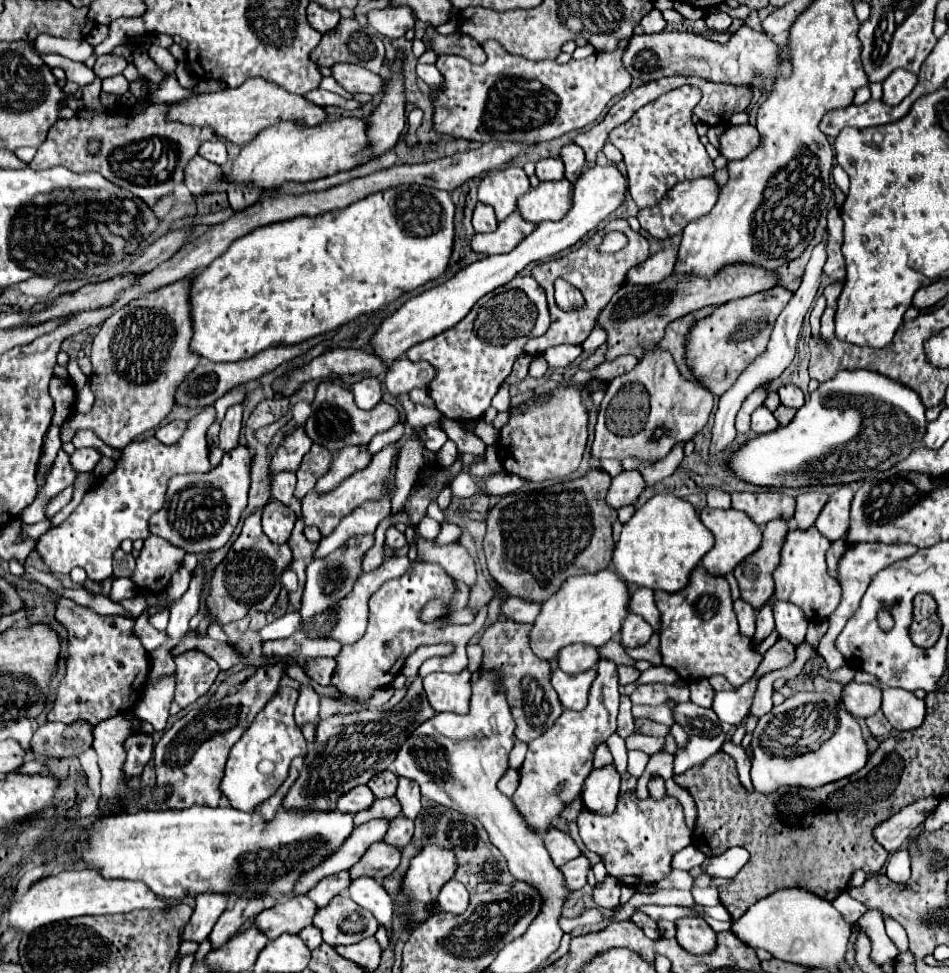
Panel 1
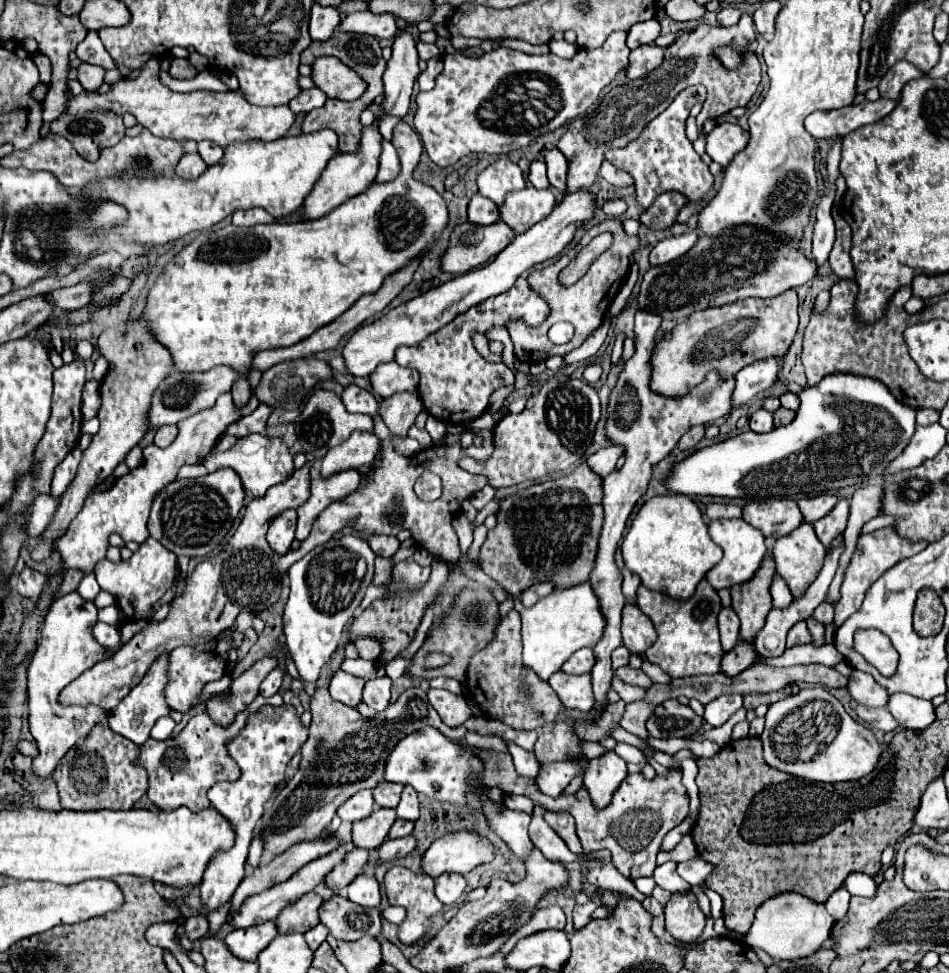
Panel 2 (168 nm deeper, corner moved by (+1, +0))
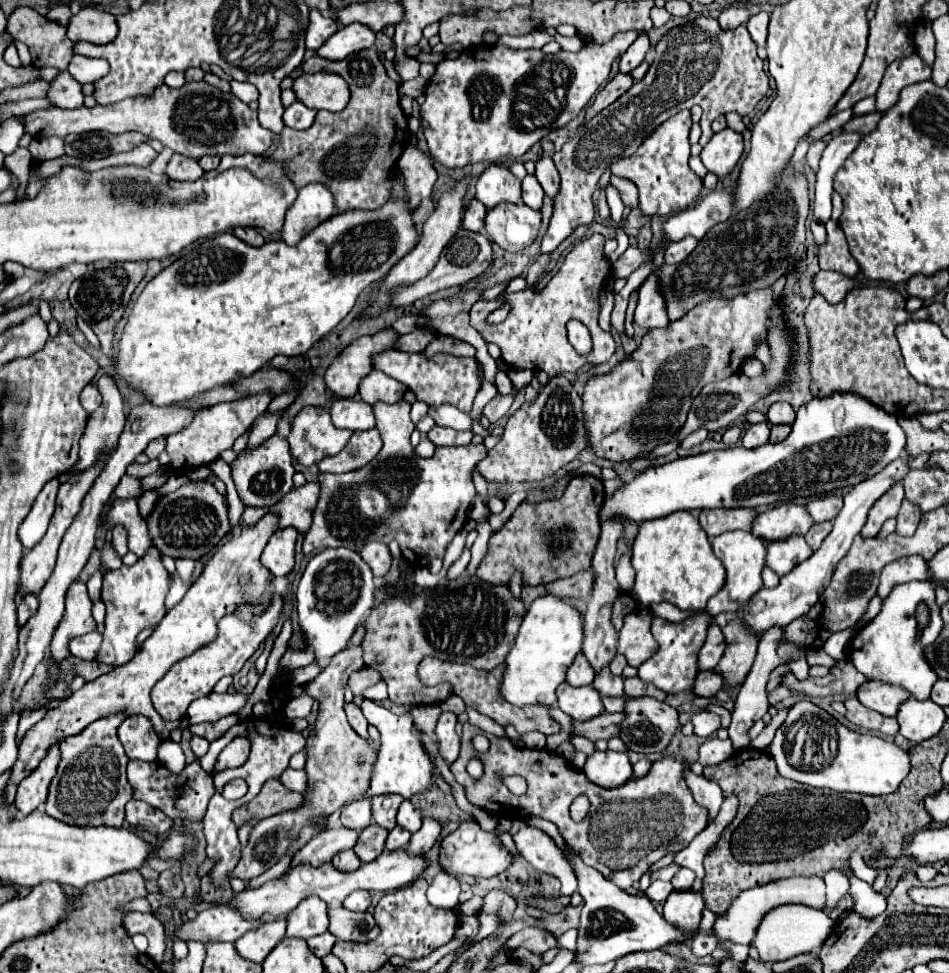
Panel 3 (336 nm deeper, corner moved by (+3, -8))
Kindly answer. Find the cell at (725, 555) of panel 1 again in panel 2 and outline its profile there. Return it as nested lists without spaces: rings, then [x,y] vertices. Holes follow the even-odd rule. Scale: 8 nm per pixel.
[[[714,519],[708,523],[708,529],[712,541],[718,543],[724,551],[724,557],[706,573],[708,583],[712,583],[712,587],[716,589],[730,589],[736,583],[746,583],[748,579],[752,579],[766,553],[764,535],[760,535],[760,531],[756,531],[756,527],[752,527],[750,523],[744,523],[744,519]]]

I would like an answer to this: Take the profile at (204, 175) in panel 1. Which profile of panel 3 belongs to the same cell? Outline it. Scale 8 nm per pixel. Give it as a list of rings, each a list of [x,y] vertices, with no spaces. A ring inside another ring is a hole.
[[[174,153],[166,167],[166,175],[174,181],[196,181],[204,175],[204,169],[198,165],[196,159]]]

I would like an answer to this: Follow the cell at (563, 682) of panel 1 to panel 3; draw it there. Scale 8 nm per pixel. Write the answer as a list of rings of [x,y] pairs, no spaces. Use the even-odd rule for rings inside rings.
[[[562,683],[556,693],[558,693],[558,707],[574,721],[588,721],[604,713],[602,697],[592,685],[572,687],[568,683]]]

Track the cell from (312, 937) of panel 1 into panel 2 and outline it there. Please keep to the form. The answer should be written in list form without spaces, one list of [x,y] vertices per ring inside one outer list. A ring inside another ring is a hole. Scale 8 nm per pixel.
[[[316,925],[316,927],[312,927],[304,937],[306,937],[308,947],[314,951],[314,949],[318,949],[318,945],[320,945],[322,941],[326,941],[326,937],[328,937],[328,929],[326,929],[324,925]]]

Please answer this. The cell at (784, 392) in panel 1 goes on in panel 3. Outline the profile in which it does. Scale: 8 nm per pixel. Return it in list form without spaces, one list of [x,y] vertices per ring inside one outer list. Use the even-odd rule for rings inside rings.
[[[774,403],[774,405],[770,405],[770,409],[766,413],[766,419],[770,425],[792,425],[794,417],[796,417],[796,413],[794,413],[792,405],[788,405],[788,403]]]

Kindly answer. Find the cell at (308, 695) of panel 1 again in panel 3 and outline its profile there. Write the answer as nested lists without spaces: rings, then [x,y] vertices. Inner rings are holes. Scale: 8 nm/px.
[[[324,549],[314,555],[298,583],[298,619],[308,637],[308,649],[316,653],[316,663],[328,663],[338,651],[344,651],[360,619],[374,605],[374,575],[360,555],[350,549]]]

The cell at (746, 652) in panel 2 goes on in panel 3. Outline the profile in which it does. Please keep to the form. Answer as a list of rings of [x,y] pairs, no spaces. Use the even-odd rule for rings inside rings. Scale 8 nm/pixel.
[[[702,671],[696,675],[692,695],[696,697],[712,697],[716,691],[722,689],[722,679],[714,675],[714,671]]]

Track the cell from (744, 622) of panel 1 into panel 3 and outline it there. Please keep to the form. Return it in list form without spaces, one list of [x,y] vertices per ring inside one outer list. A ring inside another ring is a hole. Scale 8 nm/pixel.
[[[714,623],[714,625],[710,625],[706,643],[704,643],[704,647],[700,649],[700,653],[698,653],[698,671],[714,669],[714,665],[718,665],[718,661],[722,659],[724,649],[726,649],[724,635],[722,635],[720,627]]]

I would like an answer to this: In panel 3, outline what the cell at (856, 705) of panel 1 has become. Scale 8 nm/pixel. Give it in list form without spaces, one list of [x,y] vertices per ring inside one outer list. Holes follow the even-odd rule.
[[[866,681],[856,695],[864,707],[874,709],[886,717],[896,717],[898,707],[906,699],[910,699],[910,691],[904,691],[898,685],[890,685],[882,681]]]

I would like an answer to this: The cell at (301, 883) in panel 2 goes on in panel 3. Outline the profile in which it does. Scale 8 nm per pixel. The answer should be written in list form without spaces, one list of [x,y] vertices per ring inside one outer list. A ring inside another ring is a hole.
[[[210,907],[200,911],[196,919],[182,923],[182,927],[174,933],[180,941],[200,941],[200,943],[224,943],[236,941],[246,931],[260,927],[262,921],[246,921],[238,911],[230,907]]]

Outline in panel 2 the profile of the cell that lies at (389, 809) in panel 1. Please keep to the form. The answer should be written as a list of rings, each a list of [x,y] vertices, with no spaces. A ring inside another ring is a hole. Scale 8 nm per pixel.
[[[384,807],[374,809],[374,813],[370,817],[354,823],[354,829],[352,829],[354,845],[362,847],[362,849],[380,847],[380,843],[386,841],[386,835],[388,835],[394,819],[396,819],[394,809],[384,809]]]

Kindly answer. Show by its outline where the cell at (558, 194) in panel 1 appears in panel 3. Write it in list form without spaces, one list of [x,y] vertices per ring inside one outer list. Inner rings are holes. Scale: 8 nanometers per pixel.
[[[500,203],[486,215],[486,233],[506,251],[522,251],[534,243],[542,215],[530,207]]]

